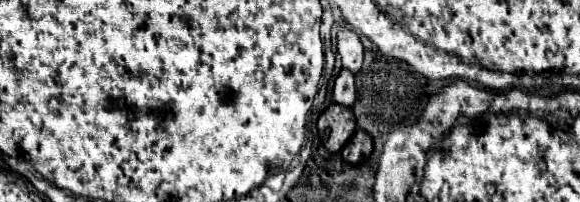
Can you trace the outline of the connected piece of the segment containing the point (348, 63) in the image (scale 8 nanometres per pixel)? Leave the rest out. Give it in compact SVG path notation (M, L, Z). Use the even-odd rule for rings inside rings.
M341 29L337 35L337 51L343 63L343 69L349 69L351 73L357 73L363 63L363 45L359 41L359 35L351 29Z

